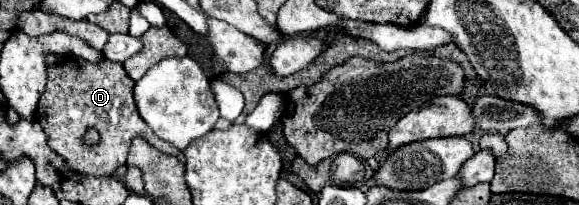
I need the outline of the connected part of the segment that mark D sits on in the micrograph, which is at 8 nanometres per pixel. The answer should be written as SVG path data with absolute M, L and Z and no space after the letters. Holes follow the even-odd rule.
M65 55L47 71L49 71L47 89L39 99L35 119L41 123L47 135L47 145L53 151L57 151L65 159L69 169L73 169L75 173L91 175L91 177L113 175L113 171L119 165L125 165L129 145L135 137L145 139L161 153L175 155L175 157L181 153L177 147L159 139L149 129L149 125L141 119L133 99L135 81L125 73L121 63L113 63L105 59L95 65L81 57ZM91 127L99 131L101 141L95 147L85 147L83 135Z

